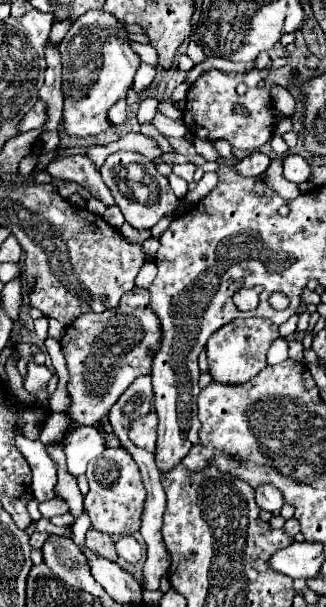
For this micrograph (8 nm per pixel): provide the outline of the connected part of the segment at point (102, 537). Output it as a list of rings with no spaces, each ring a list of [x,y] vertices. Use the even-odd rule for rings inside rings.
[[[90,528],[90,530],[86,532],[86,546],[88,546],[90,550],[94,550],[96,554],[106,556],[106,558],[112,560],[112,562],[116,562],[116,558],[118,558],[112,538],[110,538],[108,534],[104,534],[104,532],[94,530],[94,528]]]

